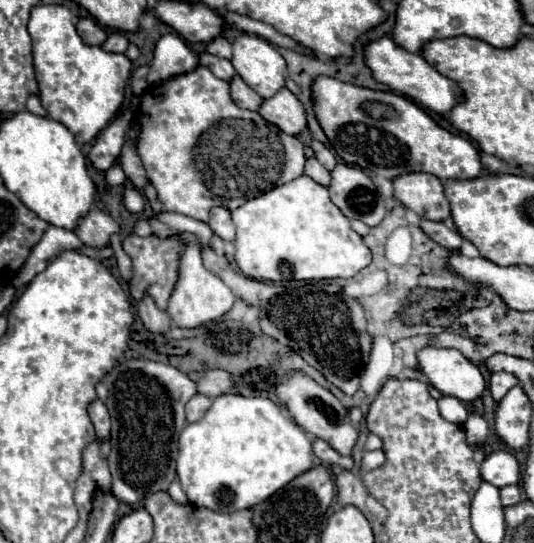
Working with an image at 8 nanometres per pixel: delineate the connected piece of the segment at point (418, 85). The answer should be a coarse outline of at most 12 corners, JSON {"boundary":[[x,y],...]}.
{"boundary":[[391,37],[369,41],[377,83],[429,111],[463,99],[455,81]]}

